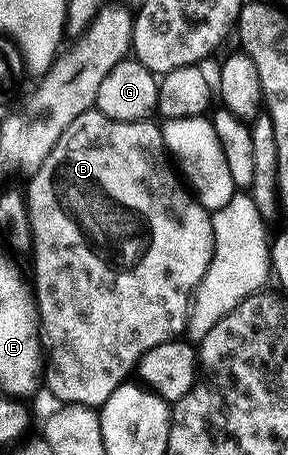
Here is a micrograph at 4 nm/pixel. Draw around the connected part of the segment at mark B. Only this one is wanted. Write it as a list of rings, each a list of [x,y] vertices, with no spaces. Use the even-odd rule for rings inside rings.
[[[89,110],[89,111],[86,111],[86,112],[83,112],[83,113],[82,113],[82,114],[78,114],[78,118],[74,118],[74,122],[70,122],[70,126],[66,126],[66,130],[62,130],[62,138],[58,138],[58,142],[57,142],[57,143],[56,143],[56,145],[55,145],[55,146],[54,146],[54,150],[50,150],[50,154],[49,154],[49,155],[48,155],[48,157],[47,157],[47,158],[46,158],[46,162],[42,162],[42,166],[41,166],[41,167],[40,167],[40,169],[39,169],[39,170],[37,170],[37,172],[35,172],[35,173],[34,173],[34,175],[32,175],[32,176],[31,176],[31,177],[30,177],[30,179],[29,179],[29,180],[28,180],[28,181],[27,181],[27,184],[28,184],[28,192],[27,192],[27,191],[26,191],[26,228],[29,228],[29,230],[30,230],[30,231],[32,231],[32,268],[33,268],[33,270],[34,270],[34,271],[36,271],[36,286],[35,286],[35,282],[34,282],[34,295],[35,295],[35,297],[36,297],[36,310],[37,310],[37,312],[39,312],[39,313],[40,313],[40,335],[41,335],[41,337],[42,337],[42,344],[43,344],[43,347],[44,347],[44,348],[45,348],[45,349],[46,349],[46,360],[47,360],[47,363],[48,363],[48,364],[49,364],[49,365],[50,365],[50,372],[51,372],[51,368],[52,368],[52,377],[50,377],[50,378],[49,378],[49,380],[48,380],[48,377],[47,377],[47,380],[46,380],[46,388],[47,388],[47,384],[48,384],[48,388],[49,388],[49,390],[50,390],[50,391],[52,391],[52,392],[53,392],[53,394],[54,394],[54,395],[56,395],[56,396],[57,396],[57,398],[58,398],[58,399],[60,399],[60,402],[63,402],[63,403],[64,403],[64,404],[85,404],[85,405],[86,405],[86,407],[88,407],[88,408],[96,408],[96,407],[97,407],[97,406],[103,406],[103,404],[105,404],[105,403],[106,403],[106,402],[107,402],[107,400],[108,400],[108,399],[109,399],[109,398],[110,398],[110,394],[114,394],[114,390],[115,390],[115,389],[116,389],[116,388],[118,388],[118,387],[120,387],[120,385],[121,385],[121,384],[123,384],[123,383],[125,383],[125,381],[127,381],[127,380],[128,380],[128,379],[129,379],[129,376],[130,376],[130,375],[131,375],[131,374],[132,374],[132,373],[133,373],[133,370],[134,370],[134,367],[135,367],[135,366],[136,366],[136,364],[138,364],[138,363],[139,363],[139,360],[140,360],[140,358],[141,358],[141,356],[142,356],[142,354],[144,354],[144,353],[145,353],[145,352],[146,352],[146,350],[150,350],[150,349],[151,349],[151,348],[153,348],[153,347],[154,347],[154,346],[158,346],[158,345],[159,345],[159,344],[165,344],[165,343],[166,343],[166,341],[168,341],[168,340],[175,340],[175,339],[177,339],[177,337],[179,337],[179,336],[180,336],[180,335],[181,335],[181,333],[183,333],[183,332],[184,332],[184,331],[185,331],[185,328],[186,328],[186,325],[187,325],[187,323],[188,323],[188,309],[189,309],[189,307],[190,307],[190,305],[191,305],[191,303],[192,303],[192,301],[193,301],[193,299],[194,299],[194,293],[195,293],[195,291],[196,291],[196,287],[197,287],[197,286],[198,286],[198,285],[200,285],[200,283],[201,283],[201,282],[202,282],[202,278],[203,278],[203,277],[204,277],[204,275],[205,275],[205,274],[206,274],[206,270],[207,270],[207,269],[208,269],[208,267],[209,267],[209,266],[210,266],[210,262],[211,262],[211,261],[212,261],[212,255],[213,255],[213,254],[214,254],[214,250],[215,250],[215,249],[216,249],[216,243],[215,243],[215,242],[214,242],[214,230],[213,230],[213,229],[212,229],[212,212],[211,212],[211,211],[208,211],[208,210],[207,210],[207,209],[205,209],[205,208],[204,208],[204,207],[202,207],[202,206],[201,206],[201,205],[200,205],[200,203],[199,203],[199,201],[198,201],[198,200],[197,200],[197,198],[196,198],[196,196],[195,196],[195,195],[193,195],[193,193],[192,193],[192,192],[191,192],[191,191],[189,191],[189,189],[188,189],[188,188],[187,188],[187,187],[185,187],[185,185],[184,185],[184,184],[183,184],[183,183],[180,183],[180,184],[181,184],[181,185],[180,185],[180,184],[176,184],[176,178],[177,178],[177,180],[178,180],[178,176],[177,176],[177,173],[176,173],[176,172],[175,172],[175,171],[174,171],[174,168],[173,168],[173,165],[172,165],[172,164],[171,164],[171,163],[170,163],[170,156],[169,156],[169,153],[168,153],[168,152],[167,152],[167,151],[166,151],[166,149],[165,149],[165,145],[164,145],[164,140],[163,140],[163,134],[162,134],[162,132],[161,132],[161,125],[160,125],[160,124],[159,124],[159,123],[157,123],[157,124],[152,124],[152,123],[153,123],[153,121],[152,121],[152,120],[151,120],[151,119],[146,119],[146,120],[111,120],[111,119],[110,119],[110,118],[106,118],[106,114],[102,114],[102,113],[101,113],[101,112],[98,112],[98,111],[95,111],[95,110]]]

